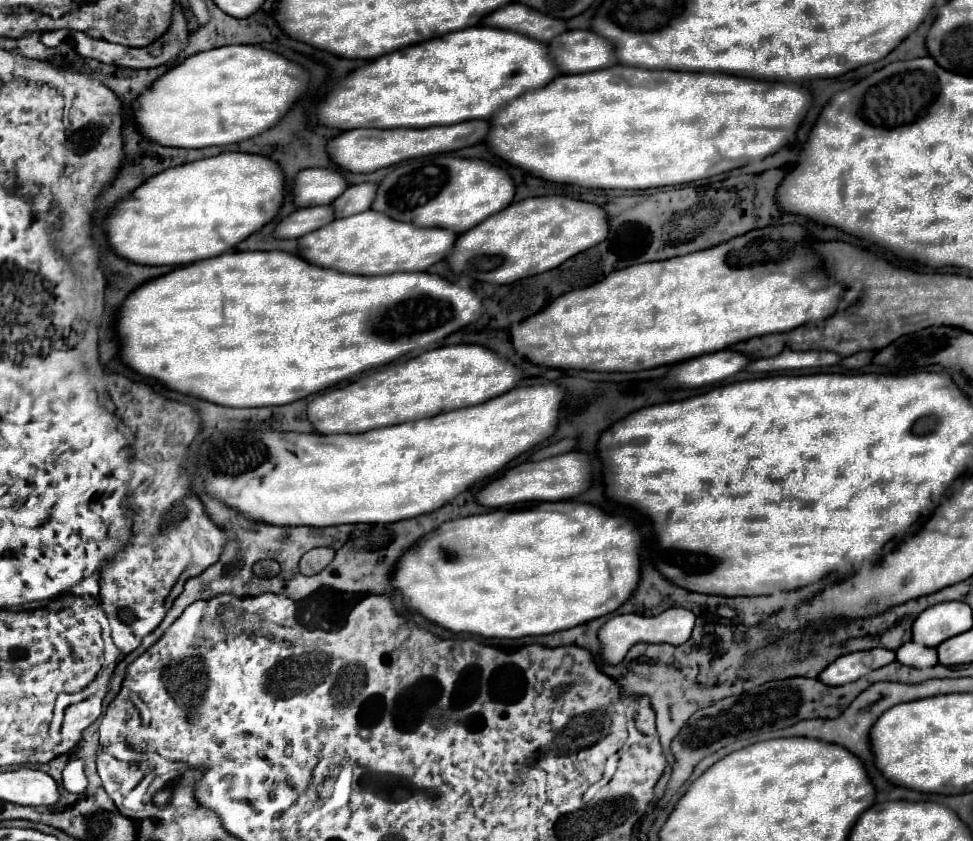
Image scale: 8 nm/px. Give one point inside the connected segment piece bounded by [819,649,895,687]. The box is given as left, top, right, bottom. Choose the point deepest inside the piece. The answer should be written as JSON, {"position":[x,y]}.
{"position":[851,667]}

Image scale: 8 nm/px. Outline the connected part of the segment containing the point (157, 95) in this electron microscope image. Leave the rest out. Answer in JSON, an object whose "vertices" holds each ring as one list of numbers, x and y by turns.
{"vertices":[[227,45,201,51,151,81,135,101,135,123,143,137,163,147,201,149,239,143,279,123,307,91,307,71,257,45]]}

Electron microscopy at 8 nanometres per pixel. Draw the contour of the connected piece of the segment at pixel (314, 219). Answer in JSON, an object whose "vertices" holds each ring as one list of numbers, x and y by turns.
{"vertices":[[319,205,319,207,307,207,307,209,297,209,291,215,283,217,275,231,275,239,299,239,327,223,333,221,333,207,331,205]]}

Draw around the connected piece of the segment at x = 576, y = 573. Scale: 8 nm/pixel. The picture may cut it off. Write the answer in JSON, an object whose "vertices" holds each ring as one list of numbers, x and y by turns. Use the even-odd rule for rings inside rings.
{"vertices":[[565,501,539,503,529,509,519,509,517,513,513,509,497,509,491,513,481,513,481,515,447,521,441,527,437,527,435,531,423,535,417,541,417,545,411,545,411,549,407,549,407,553,403,555,403,561,399,561,399,565,395,567,395,591,401,595,403,603,411,611,423,615,431,623,435,623,451,633,469,633,469,635,479,635,485,639,491,639,491,637,519,639,519,637,527,637,527,635,547,635,547,633,577,627,581,623,603,617,603,615,615,611,617,607,621,607,629,599,629,595,633,593,633,589,637,587,637,581,639,581,639,545,641,545,641,541,643,539,641,539,639,527,633,521,627,521,621,515,607,515,601,509,587,505,587,503,565,503]]}

